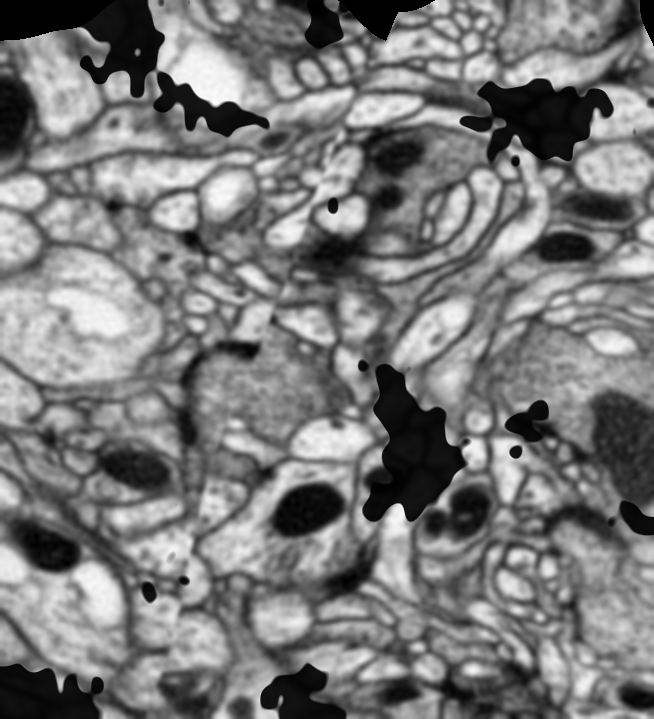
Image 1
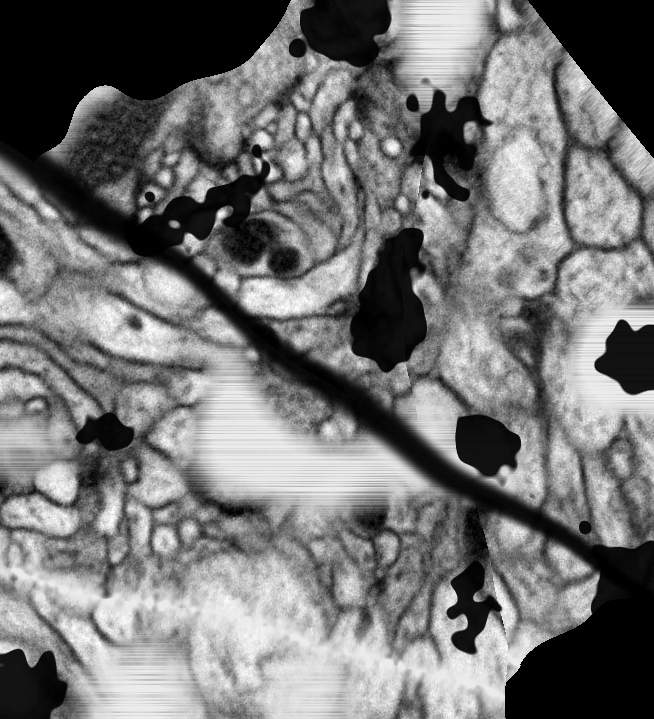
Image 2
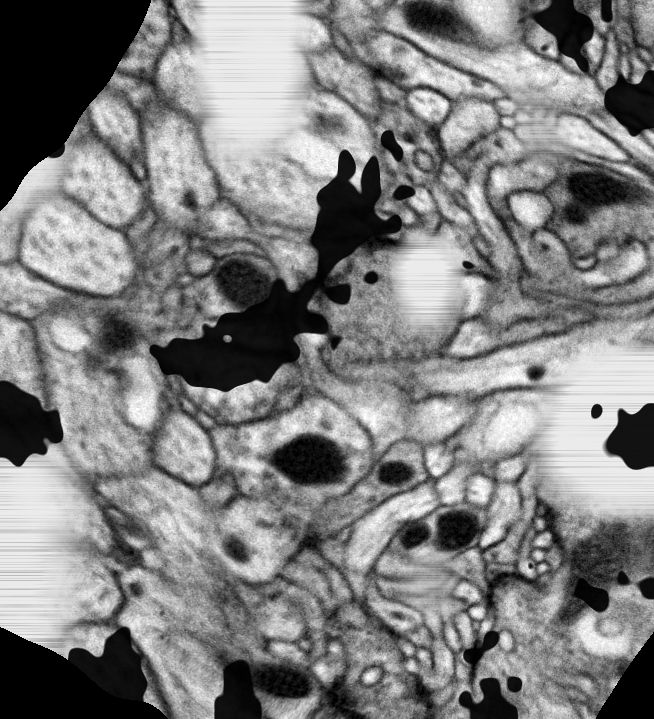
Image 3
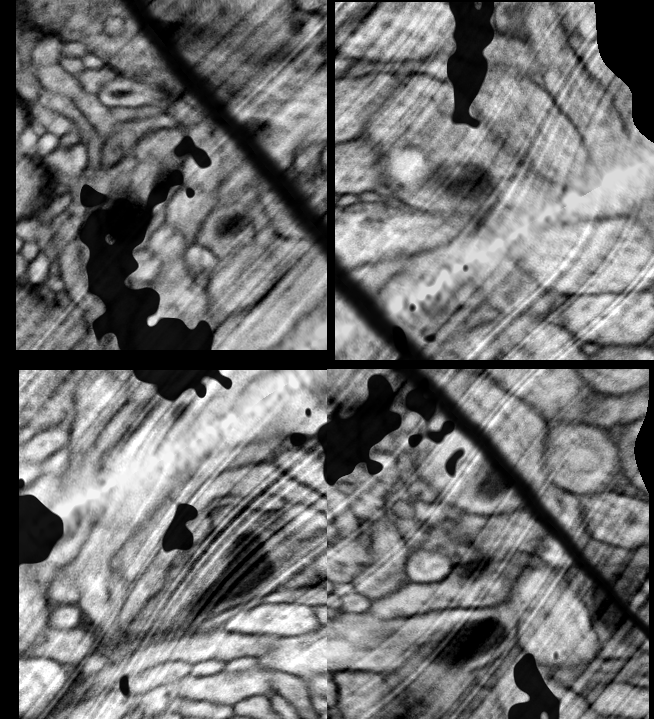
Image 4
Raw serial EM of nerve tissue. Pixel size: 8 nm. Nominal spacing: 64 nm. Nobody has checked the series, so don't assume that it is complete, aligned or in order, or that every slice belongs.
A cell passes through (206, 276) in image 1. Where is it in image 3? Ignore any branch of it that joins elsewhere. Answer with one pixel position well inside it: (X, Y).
(448, 210)

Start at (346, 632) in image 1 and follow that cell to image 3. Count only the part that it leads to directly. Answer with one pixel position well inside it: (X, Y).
(313, 613)

